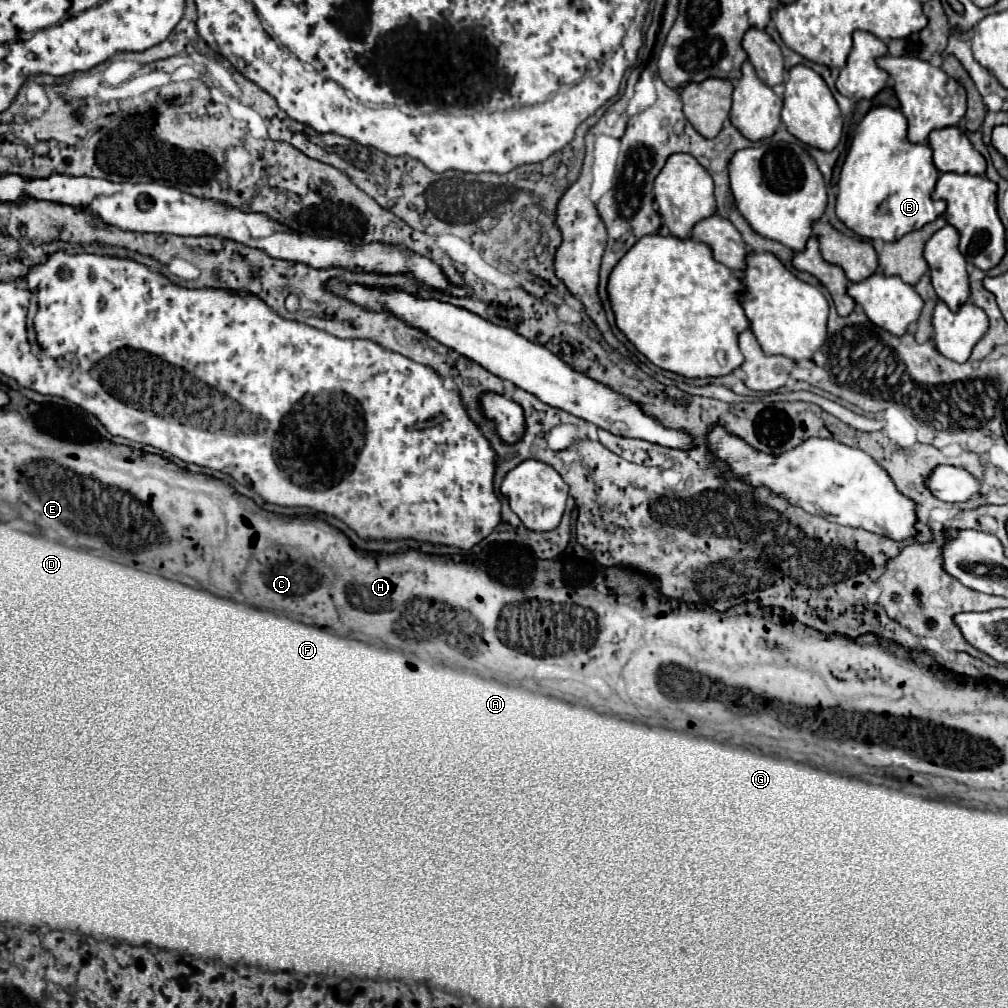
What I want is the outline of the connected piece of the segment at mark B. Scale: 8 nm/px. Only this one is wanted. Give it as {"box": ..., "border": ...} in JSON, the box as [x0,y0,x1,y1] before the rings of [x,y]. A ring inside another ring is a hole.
{"box":[836,106,946,242],"border":[[[876,106],[858,124],[854,140],[850,144],[850,148],[880,148],[880,152],[892,152],[892,160],[888,160],[888,172],[884,172],[884,180],[888,180],[888,196],[884,196],[884,200],[876,204],[876,208],[848,200],[848,192],[844,192],[844,180],[838,182],[840,190],[836,196],[836,216],[864,238],[884,242],[900,240],[904,234],[936,220],[946,210],[946,204],[942,200],[932,198],[932,190],[938,180],[938,170],[932,162],[932,150],[928,144],[912,144],[906,138],[906,124],[908,120],[904,120],[904,114],[900,110],[894,110],[890,106]],[[884,202],[886,212],[880,214],[878,208]]]}

